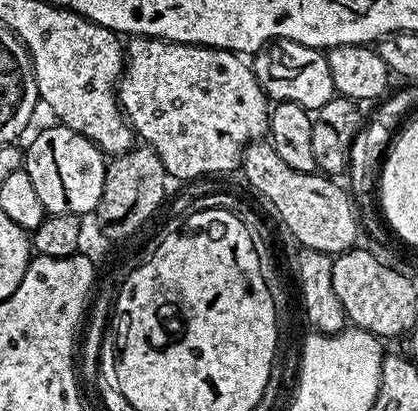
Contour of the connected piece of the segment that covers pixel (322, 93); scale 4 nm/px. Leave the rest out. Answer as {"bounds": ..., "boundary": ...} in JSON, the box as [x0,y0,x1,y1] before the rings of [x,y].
{"bounds":[251,41,335,111],"boundary":[[[271,41],[252,58],[251,64],[255,79],[270,102],[290,101],[316,111],[335,96],[329,58],[320,49],[312,49],[294,41]]]}

